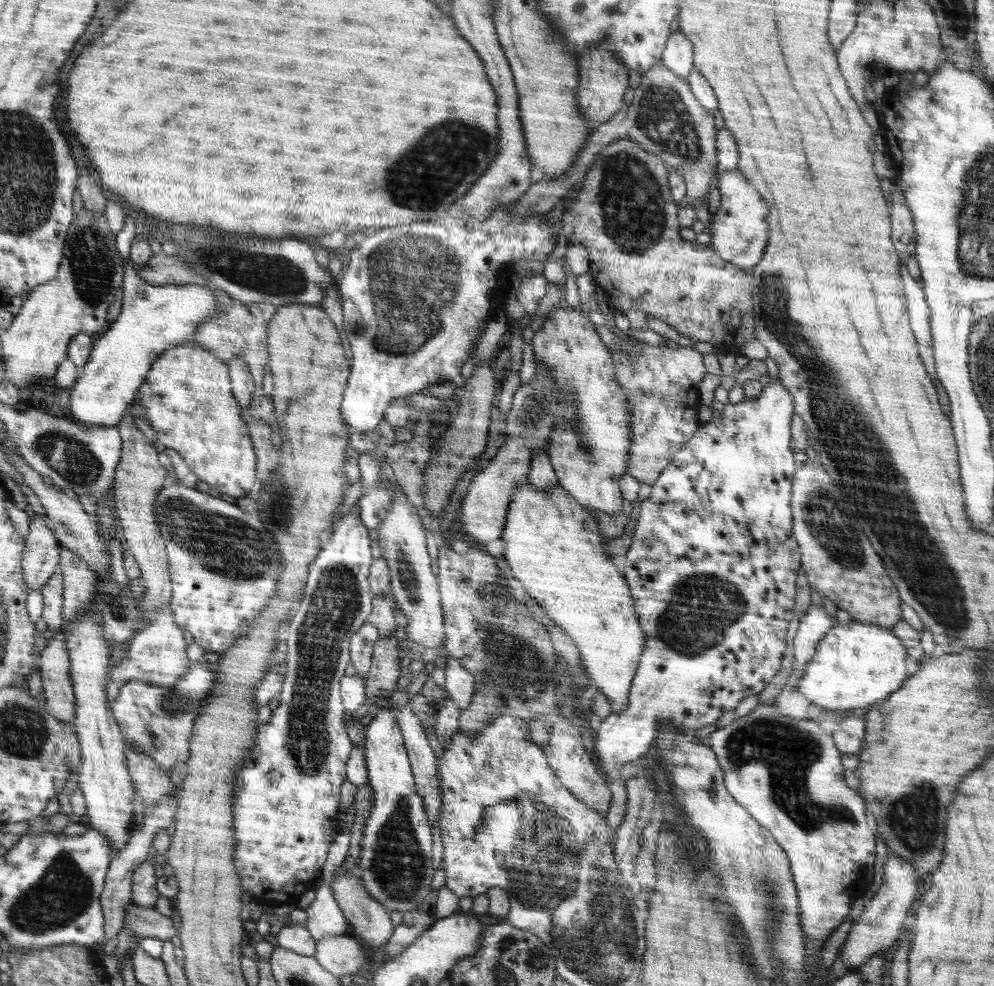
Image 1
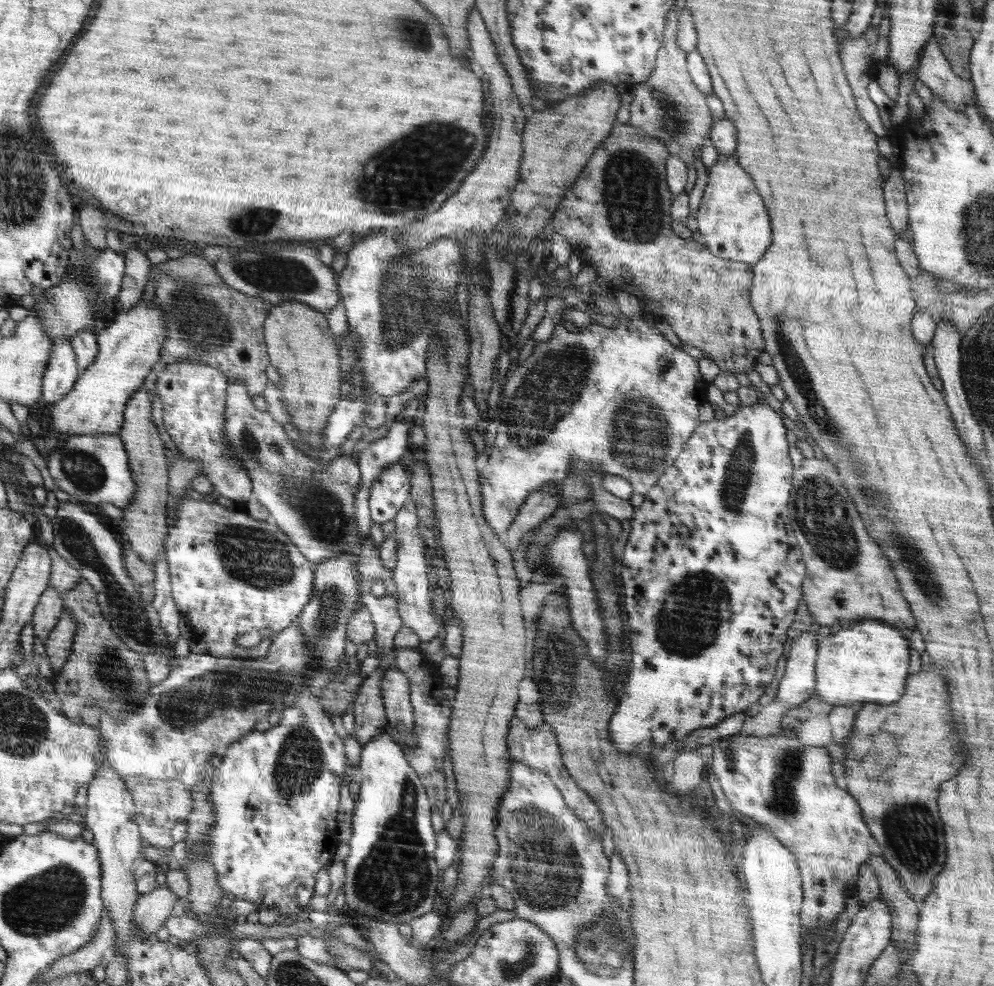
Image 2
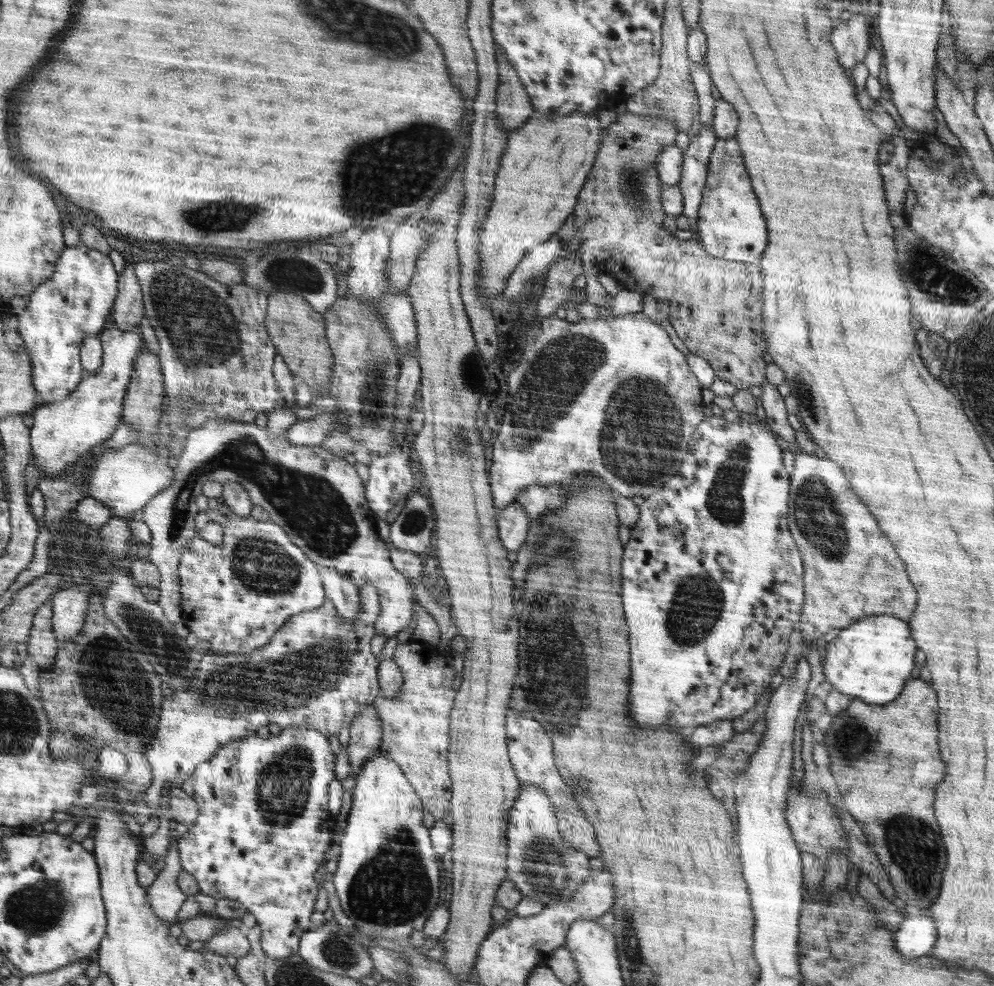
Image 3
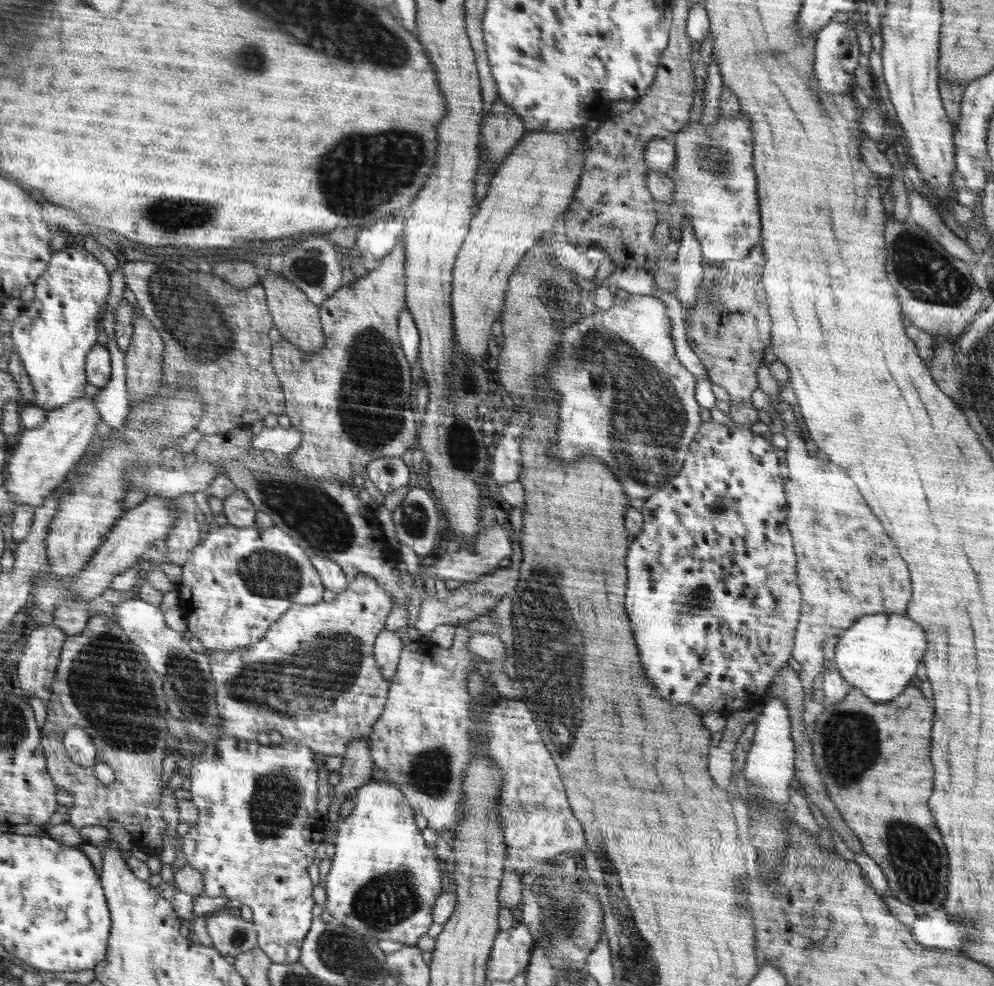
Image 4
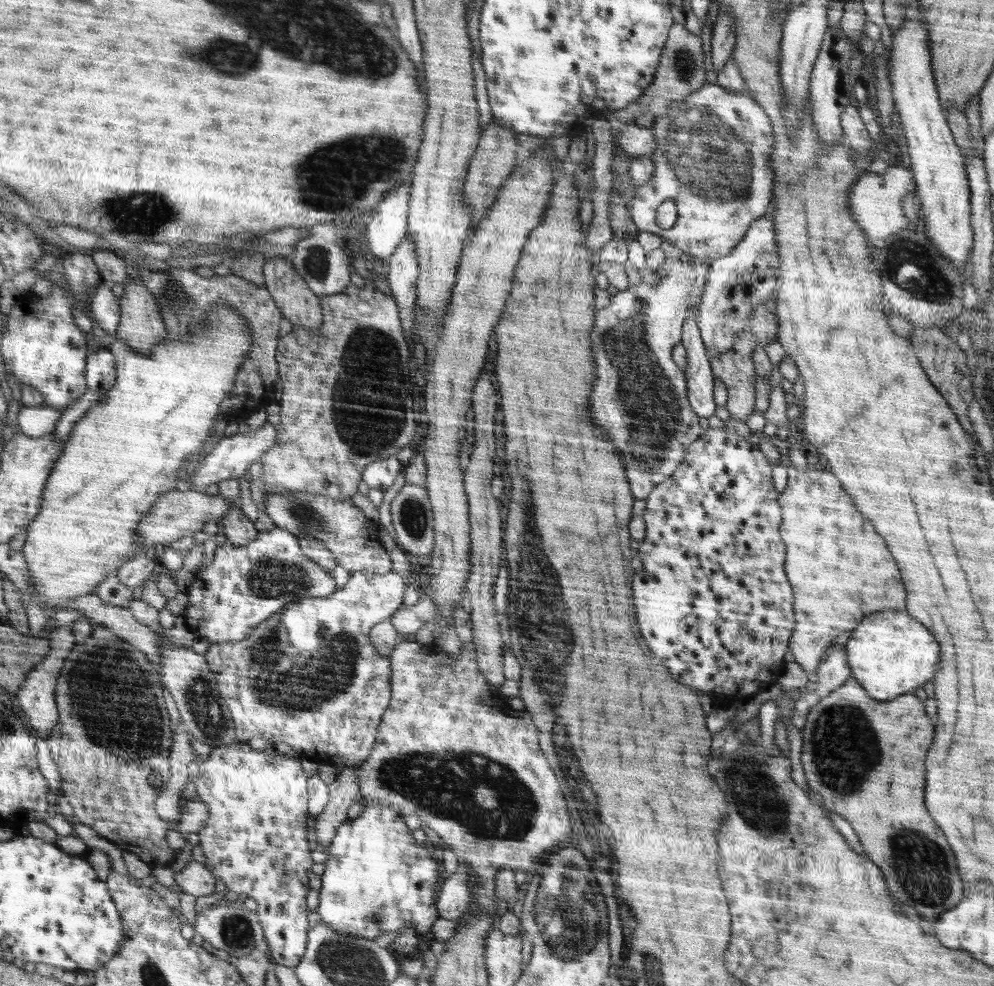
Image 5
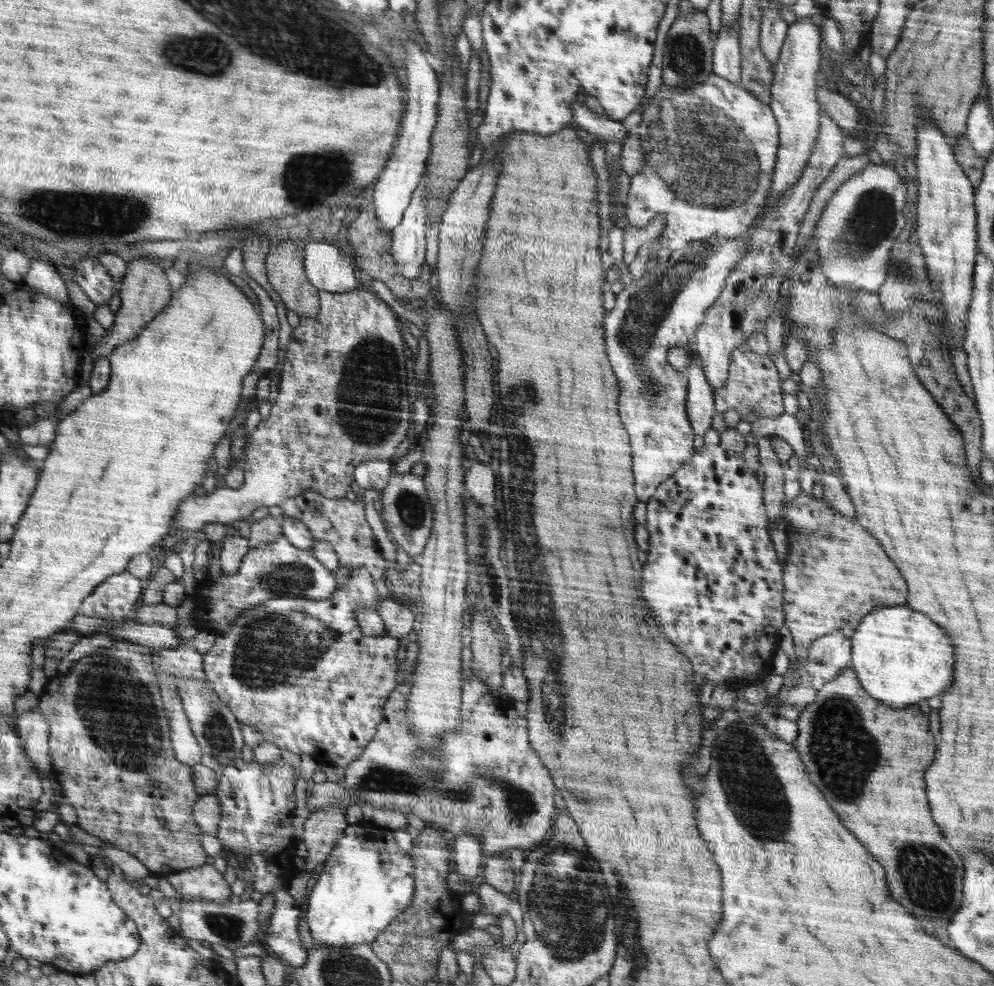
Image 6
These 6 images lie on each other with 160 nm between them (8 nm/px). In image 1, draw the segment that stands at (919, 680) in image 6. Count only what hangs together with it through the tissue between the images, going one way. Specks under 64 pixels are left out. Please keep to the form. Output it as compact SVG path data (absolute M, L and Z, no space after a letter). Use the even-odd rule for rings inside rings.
M852 621L849 624L837 623L816 646L816 652L806 665L801 676L797 692L811 703L828 710L864 711L864 706L874 704L876 700L888 698L892 692L900 690L908 678L906 666L907 648L890 629L869 623Z

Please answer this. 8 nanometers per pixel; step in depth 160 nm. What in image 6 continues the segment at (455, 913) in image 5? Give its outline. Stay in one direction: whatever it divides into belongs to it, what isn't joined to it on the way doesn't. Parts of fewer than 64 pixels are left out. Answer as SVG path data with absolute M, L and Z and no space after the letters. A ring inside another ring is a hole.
M458 836L455 839L456 872L464 882L472 882L482 872L483 850L473 836Z

